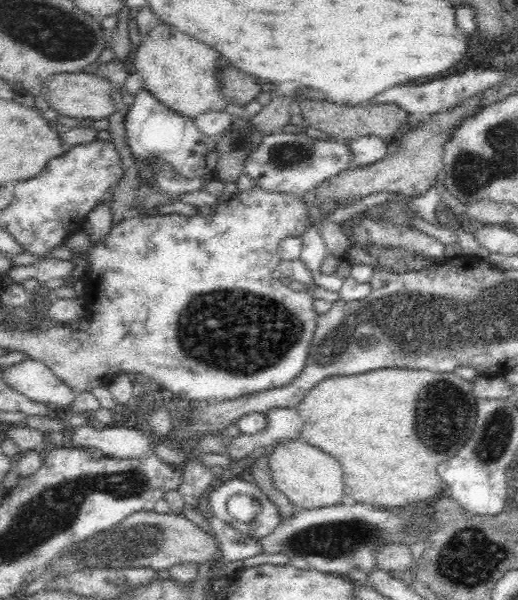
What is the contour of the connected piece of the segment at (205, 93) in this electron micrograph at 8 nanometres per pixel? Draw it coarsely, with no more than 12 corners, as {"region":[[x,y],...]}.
{"region":[[160,23],[133,61],[142,87],[194,119],[221,111],[221,55]]}

